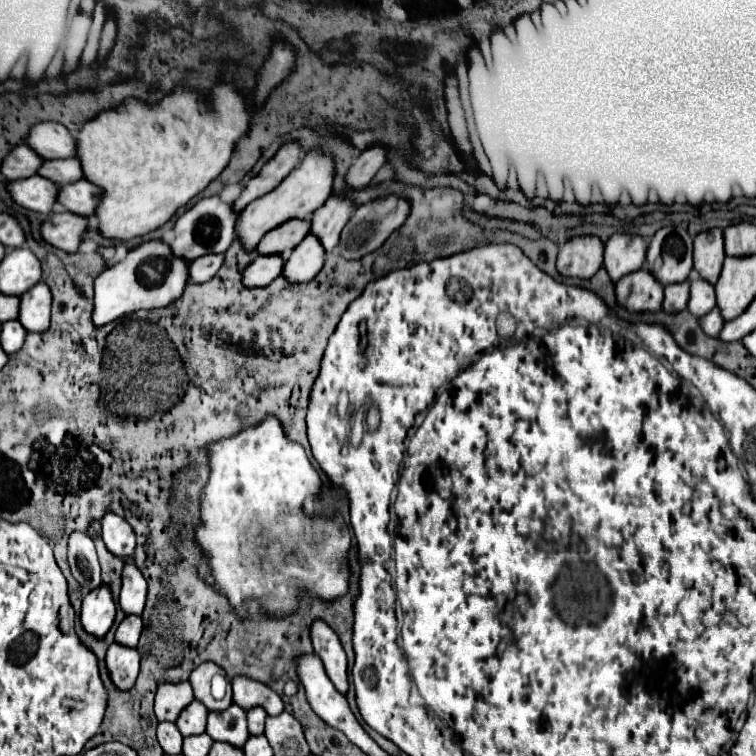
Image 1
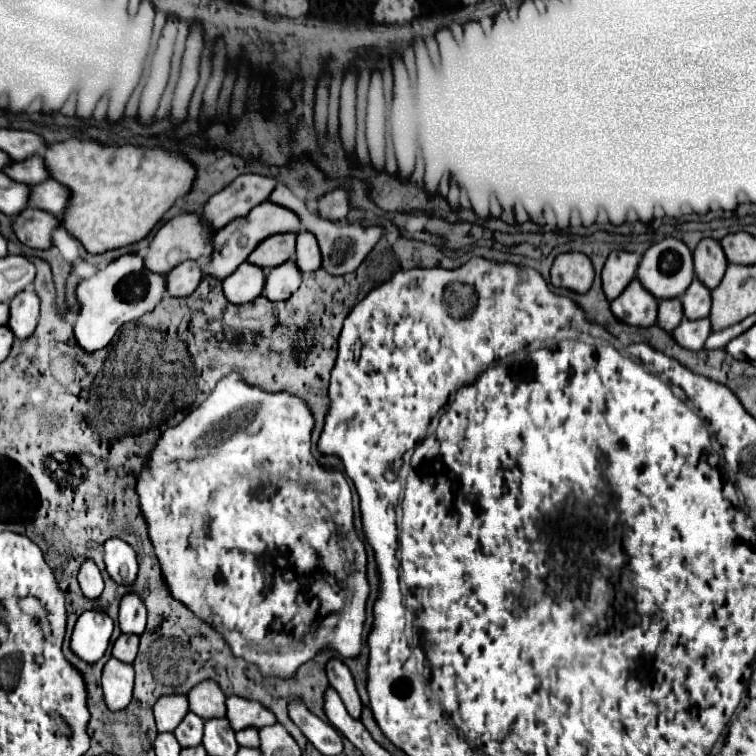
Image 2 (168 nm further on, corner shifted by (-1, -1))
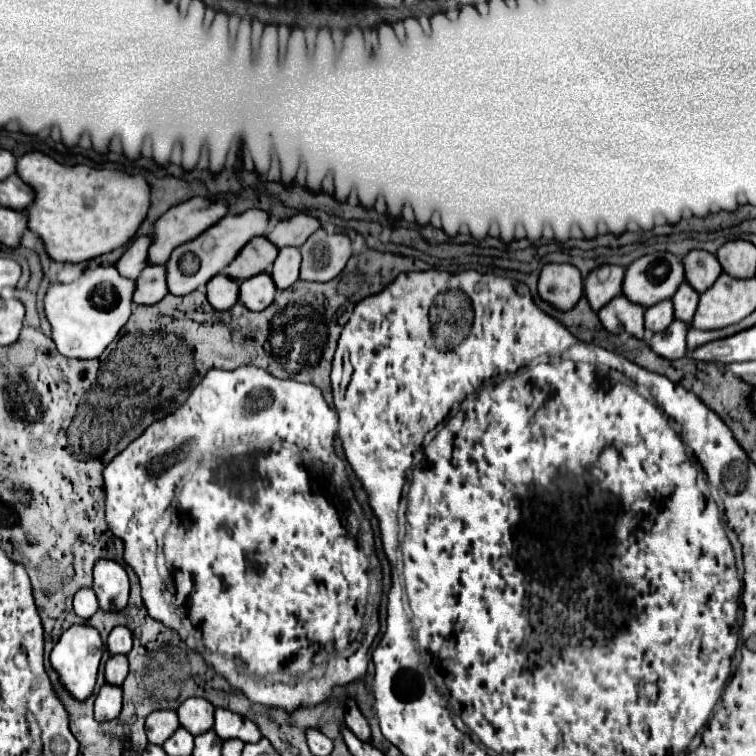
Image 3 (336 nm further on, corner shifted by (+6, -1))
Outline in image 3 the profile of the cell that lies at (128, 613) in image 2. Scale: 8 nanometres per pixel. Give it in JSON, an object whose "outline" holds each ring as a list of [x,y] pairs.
{"outline":[[[116,626],[108,636],[110,654],[128,654],[132,650],[132,630],[126,626]]]}

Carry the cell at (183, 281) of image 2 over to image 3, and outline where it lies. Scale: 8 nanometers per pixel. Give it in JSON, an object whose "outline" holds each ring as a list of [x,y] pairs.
{"outline":[[[150,264],[136,280],[136,304],[156,304],[168,294],[166,284],[166,266],[164,264]]]}

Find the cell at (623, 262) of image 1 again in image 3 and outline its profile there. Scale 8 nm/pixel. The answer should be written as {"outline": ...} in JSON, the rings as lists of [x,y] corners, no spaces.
{"outline":[[[616,264],[606,266],[604,278],[600,278],[598,272],[600,268],[592,270],[584,282],[584,294],[596,312],[622,292],[622,280],[624,280],[624,268]]]}

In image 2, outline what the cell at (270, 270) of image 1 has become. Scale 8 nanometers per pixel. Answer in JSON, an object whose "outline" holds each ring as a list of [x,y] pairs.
{"outline":[[[243,262],[231,276],[223,280],[223,294],[231,304],[247,304],[263,290],[265,274],[249,262]]]}

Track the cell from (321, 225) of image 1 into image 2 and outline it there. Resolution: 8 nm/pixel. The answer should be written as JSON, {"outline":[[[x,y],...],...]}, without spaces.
{"outline":[[[309,232],[297,234],[295,264],[299,264],[299,272],[303,272],[303,274],[313,272],[315,268],[321,268],[321,252],[319,252],[315,236],[311,236]]]}

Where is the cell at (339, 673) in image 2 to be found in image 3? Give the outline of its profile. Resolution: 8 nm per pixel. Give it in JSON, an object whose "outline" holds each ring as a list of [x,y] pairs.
{"outline":[[[348,700],[348,704],[346,704],[344,722],[346,722],[346,726],[348,726],[360,740],[370,742],[370,726],[368,726],[368,720],[362,716],[362,712],[358,710],[358,706],[356,706],[354,700]]]}

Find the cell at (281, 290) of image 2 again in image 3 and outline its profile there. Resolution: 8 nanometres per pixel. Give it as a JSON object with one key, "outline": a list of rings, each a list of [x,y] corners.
{"outline":[[[266,272],[252,276],[240,284],[240,302],[254,312],[268,308],[274,302],[274,296],[276,296],[276,284],[272,276]]]}

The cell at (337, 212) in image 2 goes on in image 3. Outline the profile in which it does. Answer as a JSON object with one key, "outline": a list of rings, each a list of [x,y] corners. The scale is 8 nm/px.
{"outline":[[[294,214],[292,218],[288,220],[280,220],[274,230],[270,232],[270,240],[278,246],[278,248],[284,248],[284,246],[296,246],[300,248],[304,244],[304,240],[308,240],[308,236],[312,232],[316,232],[318,228],[322,228],[320,220],[310,216],[310,214]]]}

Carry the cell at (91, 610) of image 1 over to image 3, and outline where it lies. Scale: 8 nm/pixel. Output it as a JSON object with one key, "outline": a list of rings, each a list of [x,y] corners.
{"outline":[[[74,624],[70,626],[58,640],[58,644],[54,646],[52,654],[50,654],[50,662],[56,668],[56,672],[60,674],[60,682],[64,684],[64,688],[76,698],[76,700],[86,700],[96,684],[96,674],[98,674],[98,664],[102,658],[102,638],[100,632],[96,628],[92,628],[90,624]]]}

